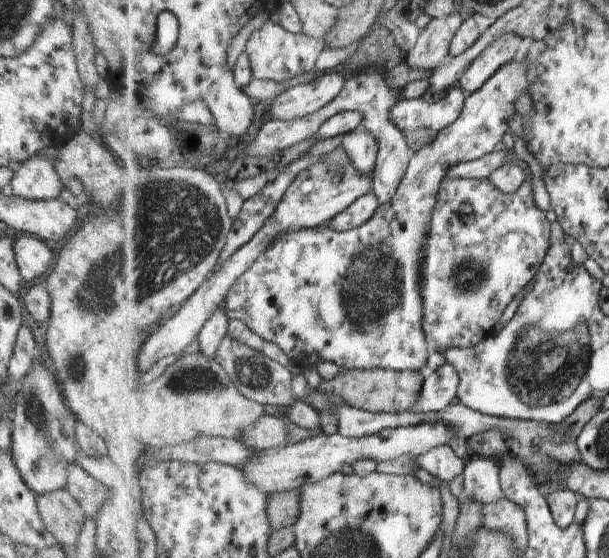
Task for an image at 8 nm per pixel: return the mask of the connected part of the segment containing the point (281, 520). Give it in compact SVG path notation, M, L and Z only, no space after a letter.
M298 489L269 496L269 519L274 531L296 526L301 516L301 500Z

